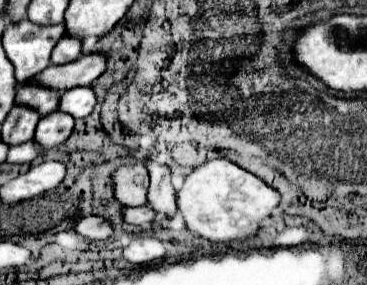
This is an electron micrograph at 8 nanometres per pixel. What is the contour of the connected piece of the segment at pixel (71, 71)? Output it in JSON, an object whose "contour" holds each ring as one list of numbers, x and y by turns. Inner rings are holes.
{"contour":[[90,53,82,55,82,59,66,65,50,65,46,71,40,71,28,83,54,89,54,91,68,91,74,87,86,87,90,85,98,75,102,75,106,69,106,57,102,53]]}

